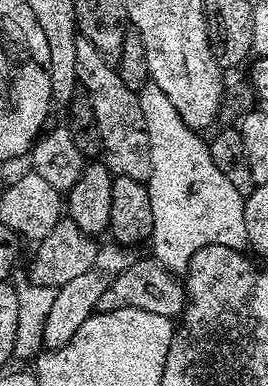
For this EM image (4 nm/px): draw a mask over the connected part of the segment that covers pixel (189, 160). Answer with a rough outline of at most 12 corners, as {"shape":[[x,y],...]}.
{"shape":[[153,83],[149,246],[176,275],[201,247],[242,250],[244,194],[203,201],[221,178],[202,141]]}

